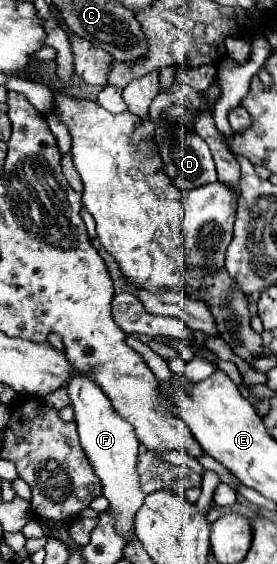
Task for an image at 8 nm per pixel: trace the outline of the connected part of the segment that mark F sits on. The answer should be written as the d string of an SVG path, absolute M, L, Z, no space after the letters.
M73 375L65 389L75 411L81 447L87 453L95 475L101 479L103 495L109 499L109 507L117 517L117 531L125 539L129 539L133 531L133 517L137 509L143 505L145 497L145 493L139 489L139 475L135 471L139 439L133 427L129 427L129 423L125 423L125 419L121 419L117 411L113 411L113 405L109 403L109 397L101 391L101 387L97 387L97 383L93 383L87 375Z

